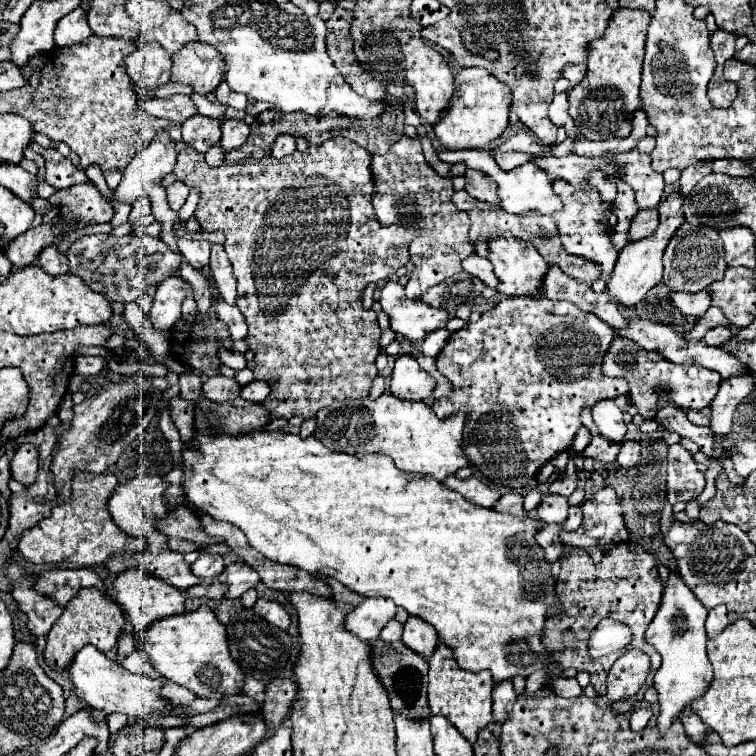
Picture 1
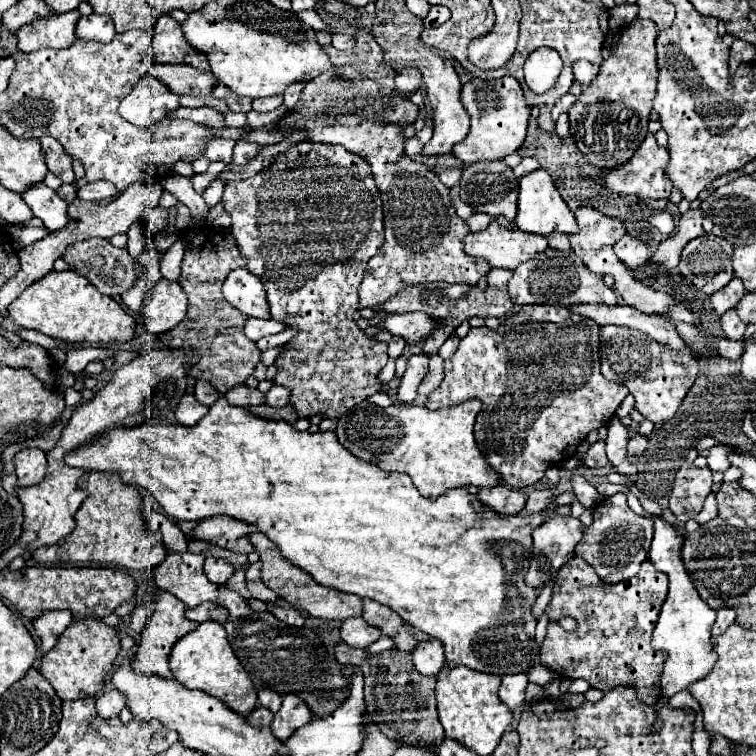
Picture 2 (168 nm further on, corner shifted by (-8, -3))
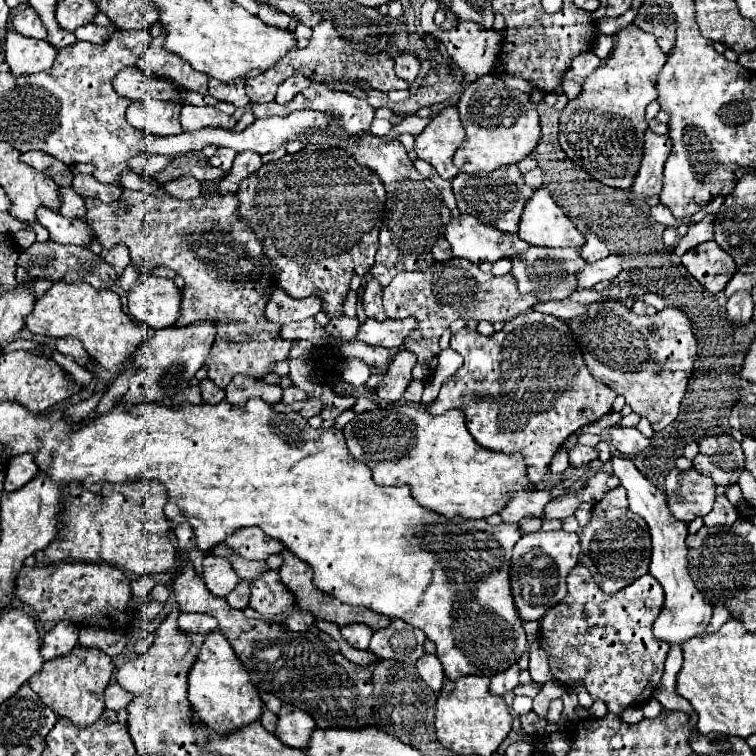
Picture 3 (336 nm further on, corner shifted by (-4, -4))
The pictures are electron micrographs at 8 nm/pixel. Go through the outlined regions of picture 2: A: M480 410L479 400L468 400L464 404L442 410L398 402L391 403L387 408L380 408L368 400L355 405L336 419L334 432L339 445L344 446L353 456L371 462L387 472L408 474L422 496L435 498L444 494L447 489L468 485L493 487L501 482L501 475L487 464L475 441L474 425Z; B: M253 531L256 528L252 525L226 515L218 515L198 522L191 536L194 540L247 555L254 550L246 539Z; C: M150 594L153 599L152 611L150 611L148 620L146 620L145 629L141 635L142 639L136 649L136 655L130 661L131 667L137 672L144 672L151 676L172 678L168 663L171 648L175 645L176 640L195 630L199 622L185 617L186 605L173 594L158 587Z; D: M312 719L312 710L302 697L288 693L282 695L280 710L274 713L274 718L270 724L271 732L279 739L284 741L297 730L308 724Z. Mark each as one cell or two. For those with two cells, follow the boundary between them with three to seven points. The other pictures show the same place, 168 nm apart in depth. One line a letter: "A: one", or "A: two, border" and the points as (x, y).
A: one
B: one
C: one
D: one

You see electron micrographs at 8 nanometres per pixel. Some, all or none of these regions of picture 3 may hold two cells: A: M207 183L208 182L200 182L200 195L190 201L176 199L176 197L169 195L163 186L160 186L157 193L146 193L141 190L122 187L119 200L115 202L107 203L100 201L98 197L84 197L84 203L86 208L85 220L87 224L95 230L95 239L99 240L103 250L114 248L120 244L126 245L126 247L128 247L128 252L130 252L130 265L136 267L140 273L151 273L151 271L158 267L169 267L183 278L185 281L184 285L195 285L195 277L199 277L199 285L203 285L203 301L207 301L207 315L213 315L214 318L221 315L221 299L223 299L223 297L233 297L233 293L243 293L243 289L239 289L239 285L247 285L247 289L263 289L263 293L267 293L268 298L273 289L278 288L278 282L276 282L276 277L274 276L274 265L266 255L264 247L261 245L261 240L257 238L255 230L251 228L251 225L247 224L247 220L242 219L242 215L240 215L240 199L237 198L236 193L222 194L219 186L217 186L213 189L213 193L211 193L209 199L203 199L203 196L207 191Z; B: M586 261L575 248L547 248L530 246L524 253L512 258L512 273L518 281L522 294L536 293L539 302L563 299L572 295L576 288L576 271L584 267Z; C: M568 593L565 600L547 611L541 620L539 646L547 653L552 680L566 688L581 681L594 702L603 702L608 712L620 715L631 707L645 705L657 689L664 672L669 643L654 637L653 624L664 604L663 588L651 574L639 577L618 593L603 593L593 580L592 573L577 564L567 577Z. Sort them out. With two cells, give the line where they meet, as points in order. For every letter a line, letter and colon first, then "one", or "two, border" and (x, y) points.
A: one
B: one
C: one

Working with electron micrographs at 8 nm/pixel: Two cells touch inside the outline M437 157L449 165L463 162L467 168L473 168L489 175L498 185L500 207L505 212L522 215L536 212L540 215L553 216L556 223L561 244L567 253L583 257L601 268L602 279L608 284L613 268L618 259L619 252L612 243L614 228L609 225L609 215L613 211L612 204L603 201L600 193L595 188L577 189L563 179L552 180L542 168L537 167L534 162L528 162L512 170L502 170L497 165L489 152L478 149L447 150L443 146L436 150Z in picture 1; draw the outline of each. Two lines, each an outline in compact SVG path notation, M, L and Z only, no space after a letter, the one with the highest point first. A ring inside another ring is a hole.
M442 146L436 152L437 157L442 162L453 165L453 163L456 164L462 161L467 165L467 168L480 170L489 175L491 180L494 180L498 185L500 207L507 213L522 215L536 212L540 215L552 216L553 213L563 209L563 202L560 201L560 197L553 190L552 179L548 177L542 168L537 167L534 162L519 165L519 167L514 167L512 170L502 170L486 149L447 150Z
M563 179L552 180L552 187L564 205L562 210L553 213L552 216L565 251L599 265L602 279L608 284L619 255L612 243L614 228L609 225L609 215L613 211L612 204L603 201L595 188L577 189Z

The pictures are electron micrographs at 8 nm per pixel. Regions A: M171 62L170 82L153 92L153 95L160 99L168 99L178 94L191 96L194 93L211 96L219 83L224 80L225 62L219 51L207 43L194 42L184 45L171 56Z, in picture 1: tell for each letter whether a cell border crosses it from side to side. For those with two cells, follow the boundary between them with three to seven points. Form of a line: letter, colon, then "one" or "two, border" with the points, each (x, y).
A: two, border (170, 81), (186, 84), (194, 92)

